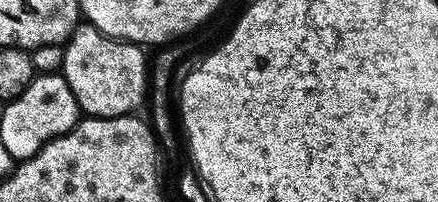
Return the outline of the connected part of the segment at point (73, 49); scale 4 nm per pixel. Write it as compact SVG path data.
M89 23L79 24L65 42L62 50L61 76L65 77L68 87L72 87L72 95L76 95L78 108L83 114L92 117L124 117L135 112L138 104L143 104L148 93L148 57L145 57L143 46L132 41L120 41L101 33L96 26Z

